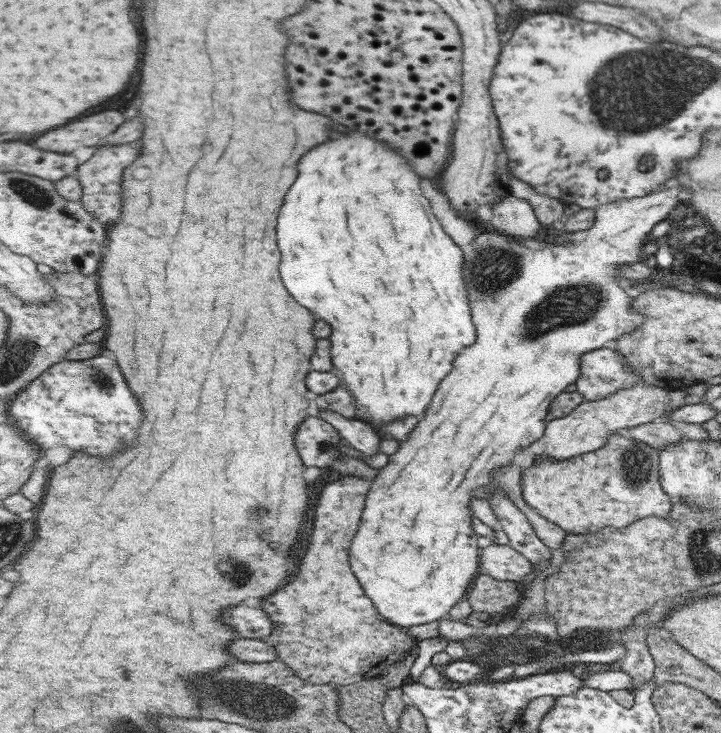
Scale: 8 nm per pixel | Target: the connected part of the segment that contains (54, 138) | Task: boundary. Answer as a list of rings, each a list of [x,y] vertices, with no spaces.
[[[107,110],[101,114],[93,114],[87,120],[79,118],[77,122],[43,134],[37,140],[37,146],[51,152],[71,154],[81,146],[97,146],[101,138],[113,134],[123,122],[125,116],[121,112]]]

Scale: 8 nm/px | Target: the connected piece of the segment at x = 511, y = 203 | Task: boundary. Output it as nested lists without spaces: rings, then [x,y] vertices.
[[[510,194],[492,204],[491,214],[493,217],[487,229],[495,233],[531,243],[539,230],[540,223],[537,222],[532,208],[524,200]]]

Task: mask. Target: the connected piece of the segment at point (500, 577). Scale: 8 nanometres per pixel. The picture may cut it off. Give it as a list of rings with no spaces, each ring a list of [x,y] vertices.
[[[492,543],[482,550],[483,575],[497,581],[518,582],[532,571],[534,566],[508,544]]]

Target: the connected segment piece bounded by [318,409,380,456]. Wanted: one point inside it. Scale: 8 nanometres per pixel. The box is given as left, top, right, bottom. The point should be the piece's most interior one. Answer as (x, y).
(357, 433)

